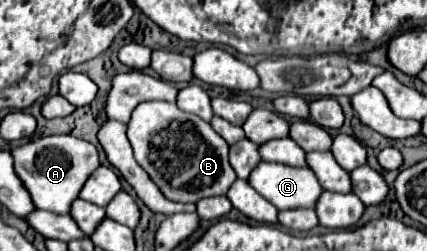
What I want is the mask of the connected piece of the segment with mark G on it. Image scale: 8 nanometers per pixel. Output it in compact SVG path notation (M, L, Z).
M261 161L259 167L255 167L249 183L279 211L315 207L315 201L323 193L321 183L311 169L299 169L269 161Z

